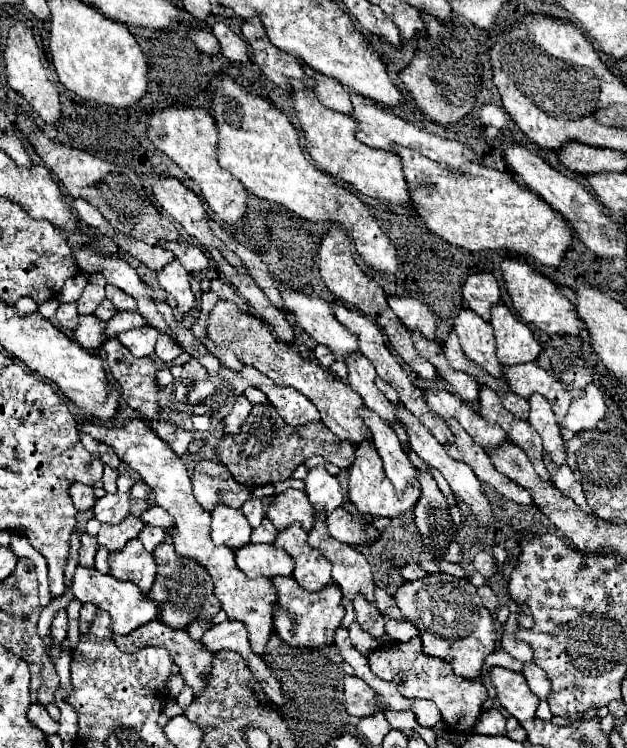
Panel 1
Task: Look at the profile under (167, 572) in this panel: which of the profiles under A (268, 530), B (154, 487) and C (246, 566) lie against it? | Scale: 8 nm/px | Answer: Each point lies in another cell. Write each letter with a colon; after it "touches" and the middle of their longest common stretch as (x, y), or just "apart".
A: apart
B: touches (201, 567)
C: apart

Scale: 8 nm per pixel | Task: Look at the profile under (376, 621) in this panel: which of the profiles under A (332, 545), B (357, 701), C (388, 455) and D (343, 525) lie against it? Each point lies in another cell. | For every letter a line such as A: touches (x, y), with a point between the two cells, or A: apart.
A: touches (363, 597)
B: apart
C: apart
D: apart

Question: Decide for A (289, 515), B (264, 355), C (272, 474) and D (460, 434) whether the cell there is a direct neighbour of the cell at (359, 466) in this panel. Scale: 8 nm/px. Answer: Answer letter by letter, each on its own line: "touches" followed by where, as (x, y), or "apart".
A: apart
B: touches (362, 440)
C: touches (354, 458)
D: apart

